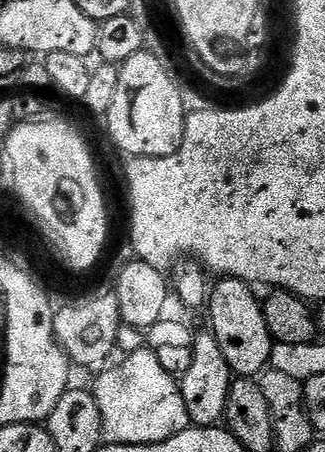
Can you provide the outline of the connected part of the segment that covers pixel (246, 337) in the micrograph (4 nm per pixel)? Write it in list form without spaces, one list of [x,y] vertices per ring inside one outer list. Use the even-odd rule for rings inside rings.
[[[222,278],[215,284],[205,305],[209,317],[208,330],[214,335],[221,355],[234,376],[245,379],[258,376],[269,365],[274,344],[264,321],[262,306],[258,299],[256,301],[252,288],[246,282],[235,278]]]

